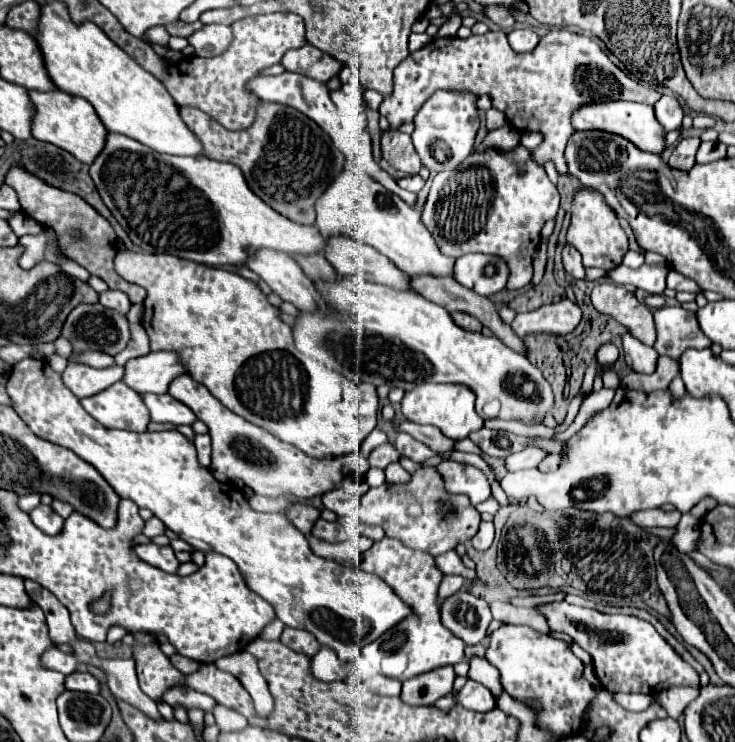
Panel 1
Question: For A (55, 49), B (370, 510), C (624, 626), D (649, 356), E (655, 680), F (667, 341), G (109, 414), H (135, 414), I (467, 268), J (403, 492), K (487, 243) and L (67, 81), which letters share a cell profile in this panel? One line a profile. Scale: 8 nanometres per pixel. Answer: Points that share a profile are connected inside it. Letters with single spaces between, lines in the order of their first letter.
A L
B J
C E
D
F
G H
I
K

